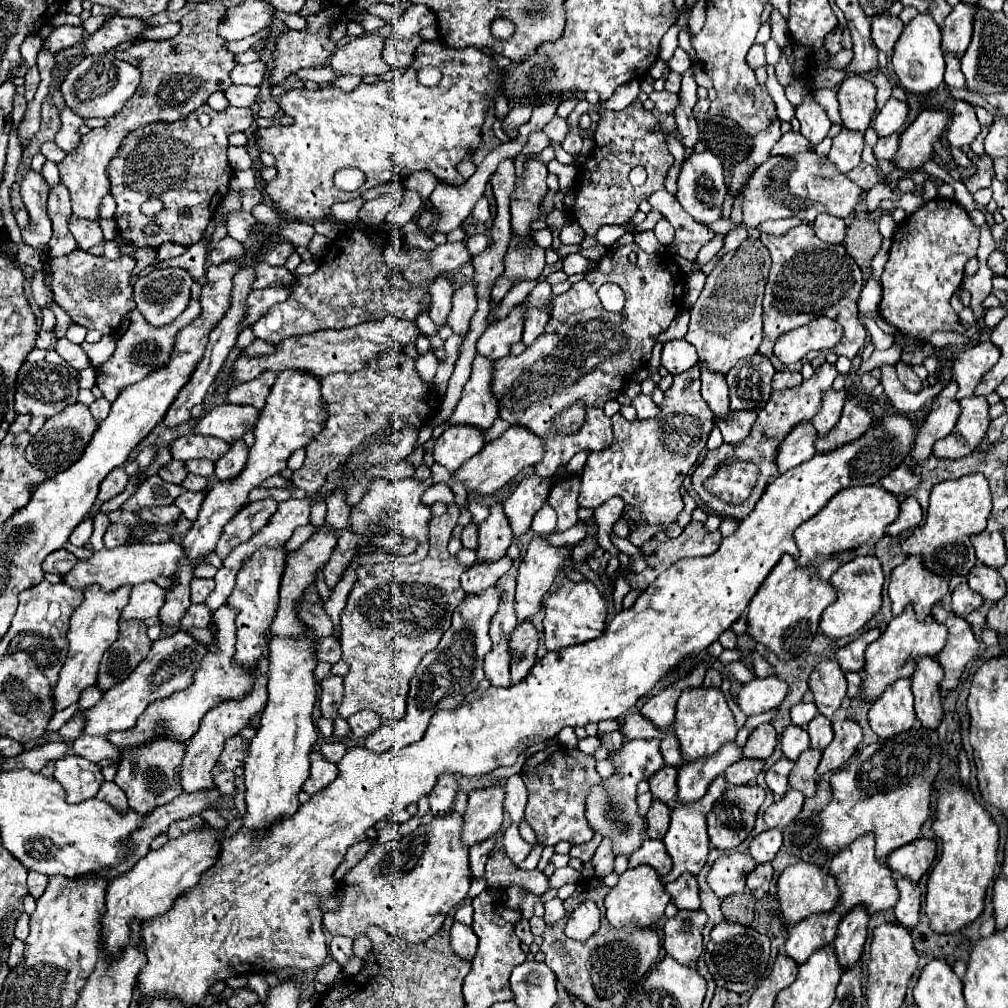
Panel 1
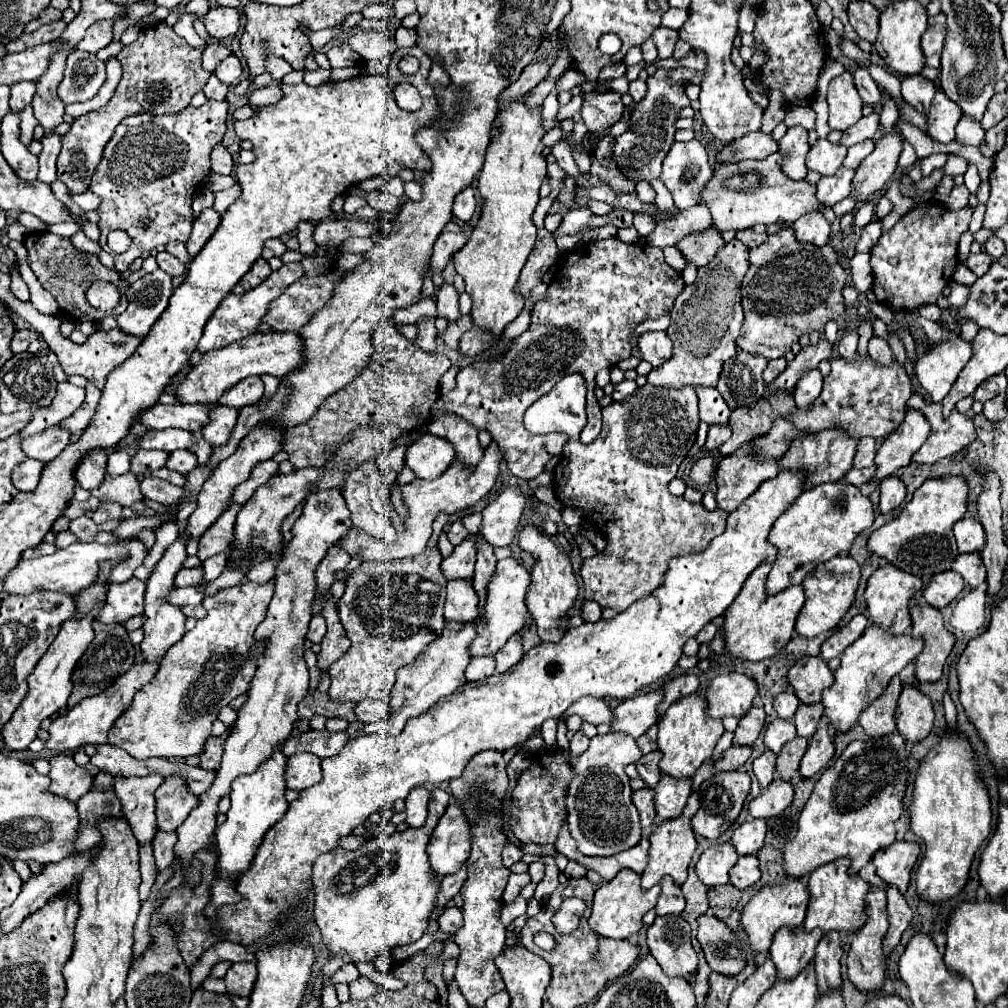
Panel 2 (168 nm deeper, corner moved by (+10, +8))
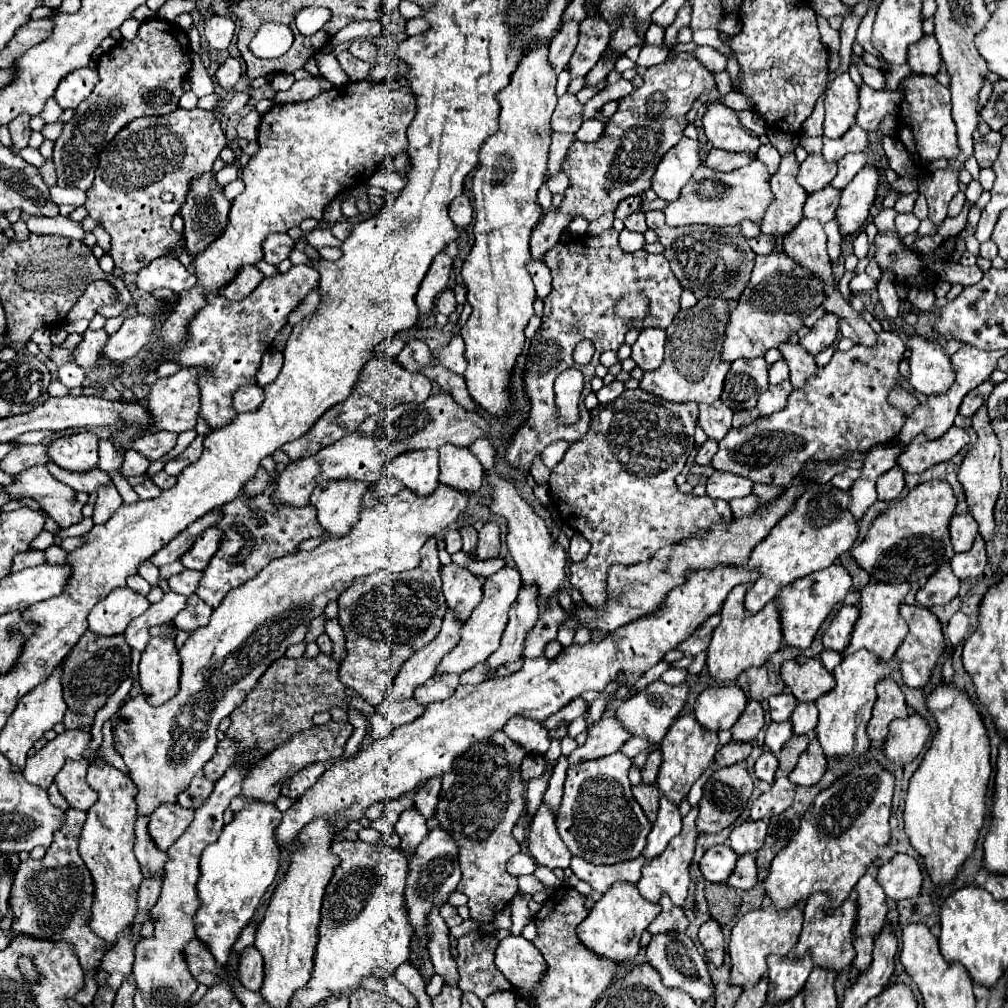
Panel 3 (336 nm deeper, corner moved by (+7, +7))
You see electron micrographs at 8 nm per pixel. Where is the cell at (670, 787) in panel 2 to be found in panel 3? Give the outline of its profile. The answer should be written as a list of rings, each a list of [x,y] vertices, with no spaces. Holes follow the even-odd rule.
[[[663,795],[659,801],[659,815],[657,821],[653,823],[653,829],[647,837],[647,847],[643,851],[643,855],[647,859],[653,859],[655,855],[659,855],[667,843],[681,831],[681,813],[679,813],[679,805],[667,801],[667,797]]]

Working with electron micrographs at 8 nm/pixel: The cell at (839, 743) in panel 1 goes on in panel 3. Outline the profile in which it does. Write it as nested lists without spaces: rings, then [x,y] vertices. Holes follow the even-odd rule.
[[[813,737],[809,741],[807,751],[799,757],[797,767],[791,771],[789,779],[795,785],[803,785],[803,787],[811,787],[815,783],[819,783],[819,779],[823,777],[827,767],[827,759],[823,757],[823,749],[819,747],[817,737]]]

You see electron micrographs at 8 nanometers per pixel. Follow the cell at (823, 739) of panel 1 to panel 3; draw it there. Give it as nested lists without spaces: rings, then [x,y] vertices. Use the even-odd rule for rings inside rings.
[[[797,703],[795,711],[791,715],[793,731],[797,735],[813,733],[813,729],[817,727],[817,719],[819,719],[819,711],[817,711],[815,703]]]

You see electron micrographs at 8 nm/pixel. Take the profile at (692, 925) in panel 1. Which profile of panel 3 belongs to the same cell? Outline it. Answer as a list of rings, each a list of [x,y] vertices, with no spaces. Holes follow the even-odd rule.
[[[673,931],[665,935],[653,935],[651,943],[647,945],[647,961],[659,969],[661,979],[667,987],[677,987],[687,991],[695,1001],[707,1001],[713,997],[713,983],[707,973],[707,963],[699,955],[695,943],[687,939],[685,933]]]

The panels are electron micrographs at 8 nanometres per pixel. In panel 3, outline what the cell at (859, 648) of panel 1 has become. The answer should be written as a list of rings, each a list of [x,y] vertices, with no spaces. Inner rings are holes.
[[[855,605],[843,607],[837,613],[837,617],[833,619],[833,623],[823,633],[825,649],[843,653],[847,649],[849,641],[851,641],[851,633],[853,633],[853,627],[855,627],[857,619],[859,619],[859,609]]]

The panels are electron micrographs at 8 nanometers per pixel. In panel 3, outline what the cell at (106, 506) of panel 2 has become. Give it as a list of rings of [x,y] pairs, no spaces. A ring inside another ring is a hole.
[[[99,487],[97,503],[93,509],[93,523],[107,523],[107,519],[111,519],[111,515],[121,507],[121,503],[123,499],[115,487]]]

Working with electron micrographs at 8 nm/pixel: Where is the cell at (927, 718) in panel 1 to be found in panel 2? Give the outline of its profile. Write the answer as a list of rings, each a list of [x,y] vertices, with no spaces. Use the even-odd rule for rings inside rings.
[[[904,680],[896,708],[896,730],[902,734],[902,738],[906,738],[908,744],[916,744],[930,734],[932,722],[934,712],[930,698],[918,692],[910,680]]]

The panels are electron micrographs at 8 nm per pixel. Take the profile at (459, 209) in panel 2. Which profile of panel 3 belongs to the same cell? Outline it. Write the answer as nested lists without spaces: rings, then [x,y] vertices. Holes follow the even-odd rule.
[[[459,195],[457,199],[453,199],[453,203],[449,205],[449,217],[453,219],[453,223],[457,227],[467,227],[473,219],[473,207],[469,201],[469,195]]]

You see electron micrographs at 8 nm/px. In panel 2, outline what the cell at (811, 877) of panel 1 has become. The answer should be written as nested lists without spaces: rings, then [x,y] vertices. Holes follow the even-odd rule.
[[[792,878],[786,886],[766,886],[758,894],[750,898],[750,902],[742,908],[740,926],[748,936],[748,948],[754,954],[768,954],[768,948],[772,944],[772,936],[778,928],[796,928],[802,926],[804,916],[808,908],[808,890],[806,884],[798,878]]]

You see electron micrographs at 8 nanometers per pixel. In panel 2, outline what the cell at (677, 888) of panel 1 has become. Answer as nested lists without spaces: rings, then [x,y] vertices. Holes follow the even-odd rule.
[[[662,878],[660,880],[660,888],[662,888],[662,894],[658,898],[658,904],[656,904],[656,916],[668,916],[668,914],[680,914],[686,906],[686,900],[682,896],[682,890],[680,886],[676,886],[672,882],[672,878]]]

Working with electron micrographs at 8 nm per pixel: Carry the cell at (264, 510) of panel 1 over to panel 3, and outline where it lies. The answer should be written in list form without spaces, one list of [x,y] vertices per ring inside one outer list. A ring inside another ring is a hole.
[[[211,527],[211,529],[205,529],[193,543],[189,555],[183,555],[181,563],[187,567],[187,569],[199,569],[203,571],[211,557],[217,553],[219,545],[223,541],[223,531],[219,527]]]

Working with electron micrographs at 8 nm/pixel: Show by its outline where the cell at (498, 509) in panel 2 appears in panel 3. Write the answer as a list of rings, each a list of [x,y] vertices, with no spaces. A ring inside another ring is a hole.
[[[485,523],[479,531],[479,545],[475,549],[477,559],[499,557],[501,551],[501,529],[497,523]]]

